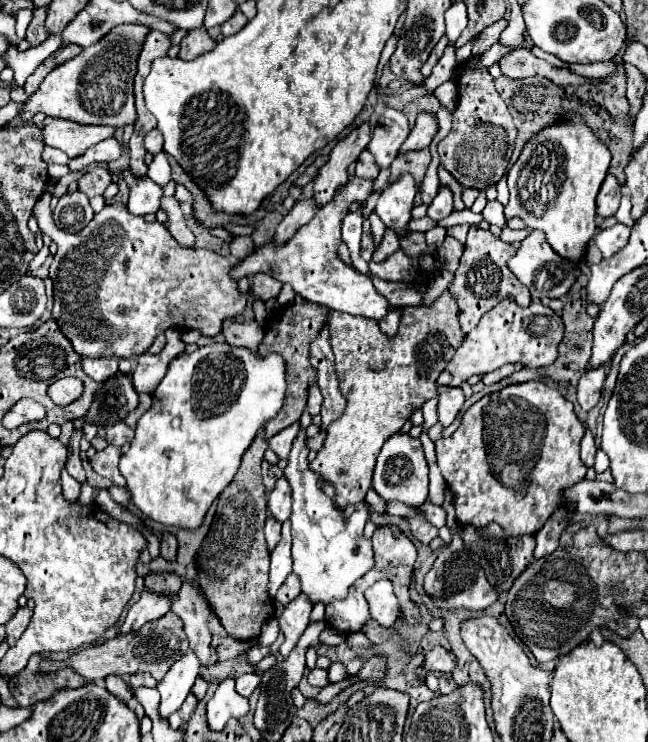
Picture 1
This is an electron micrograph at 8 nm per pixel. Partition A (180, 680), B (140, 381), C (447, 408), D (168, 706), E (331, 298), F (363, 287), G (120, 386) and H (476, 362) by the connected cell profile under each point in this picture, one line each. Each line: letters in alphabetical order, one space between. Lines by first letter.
A D
B
C
E F
G
H

